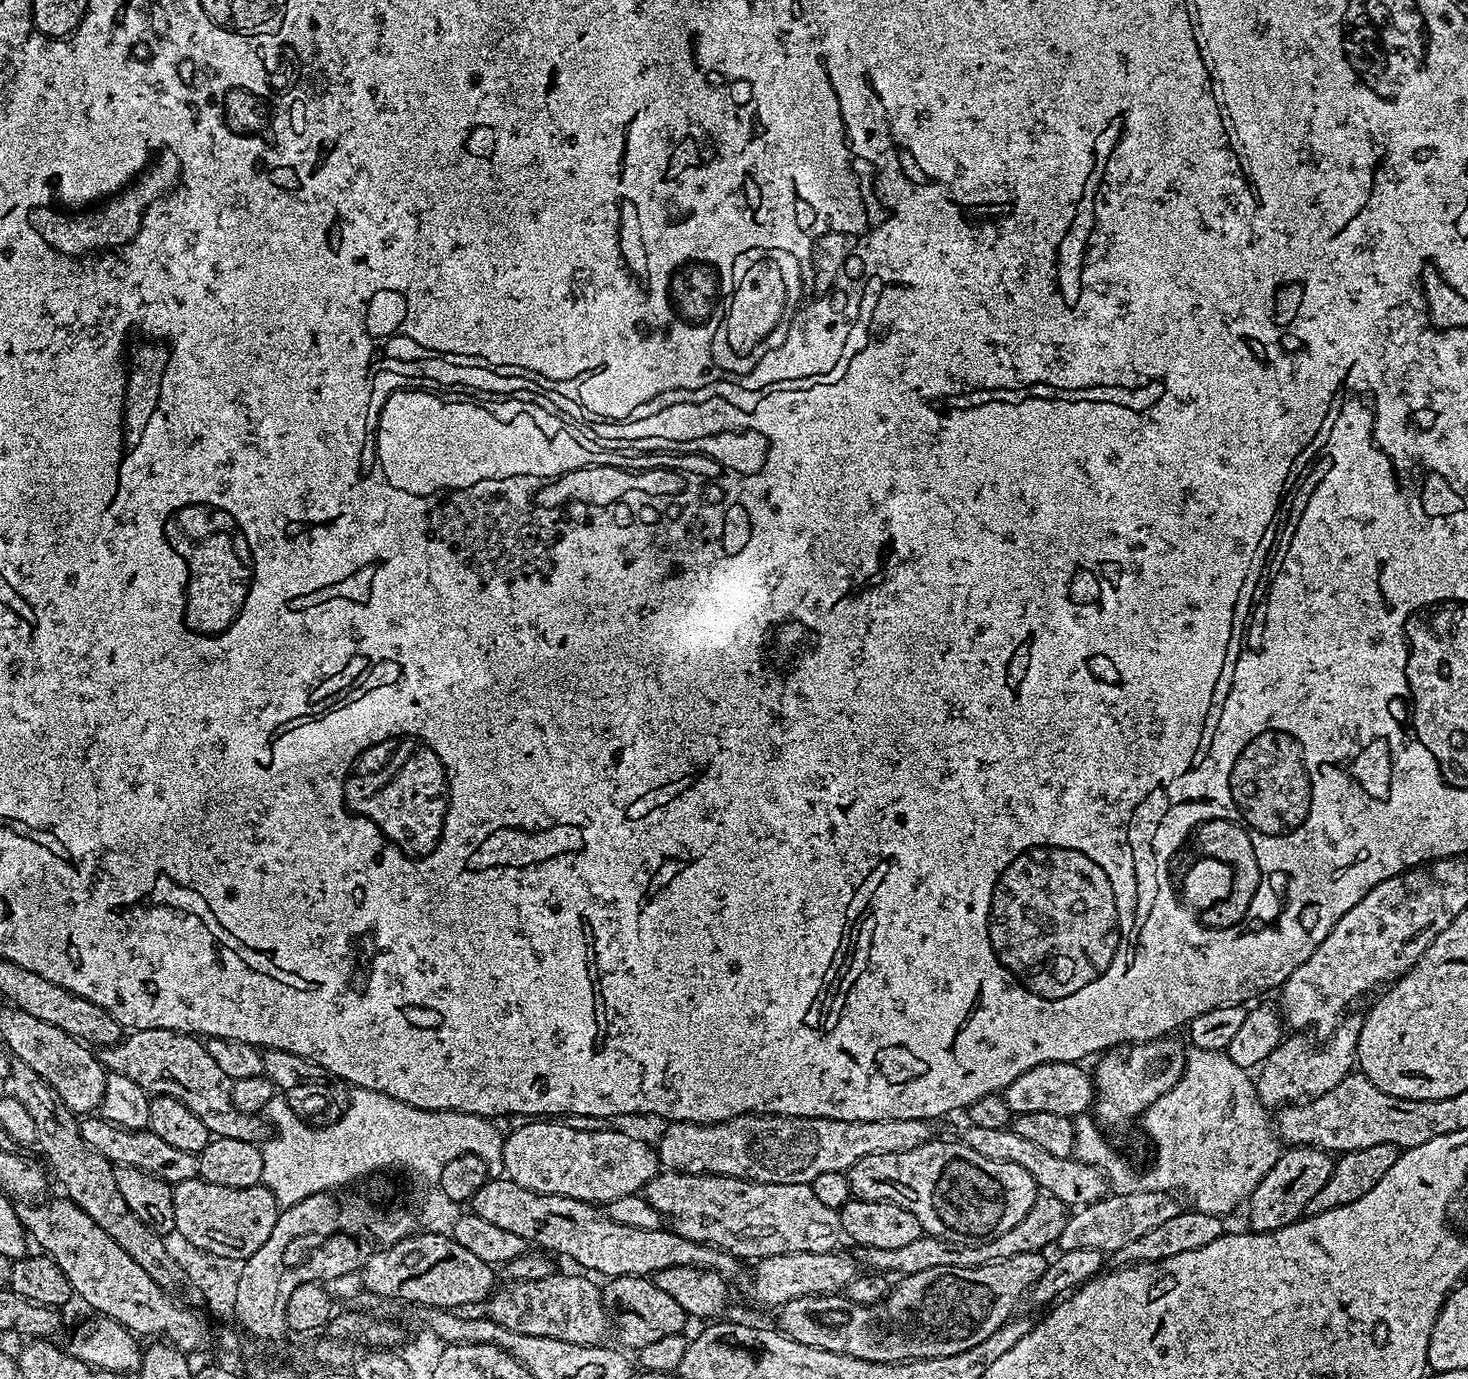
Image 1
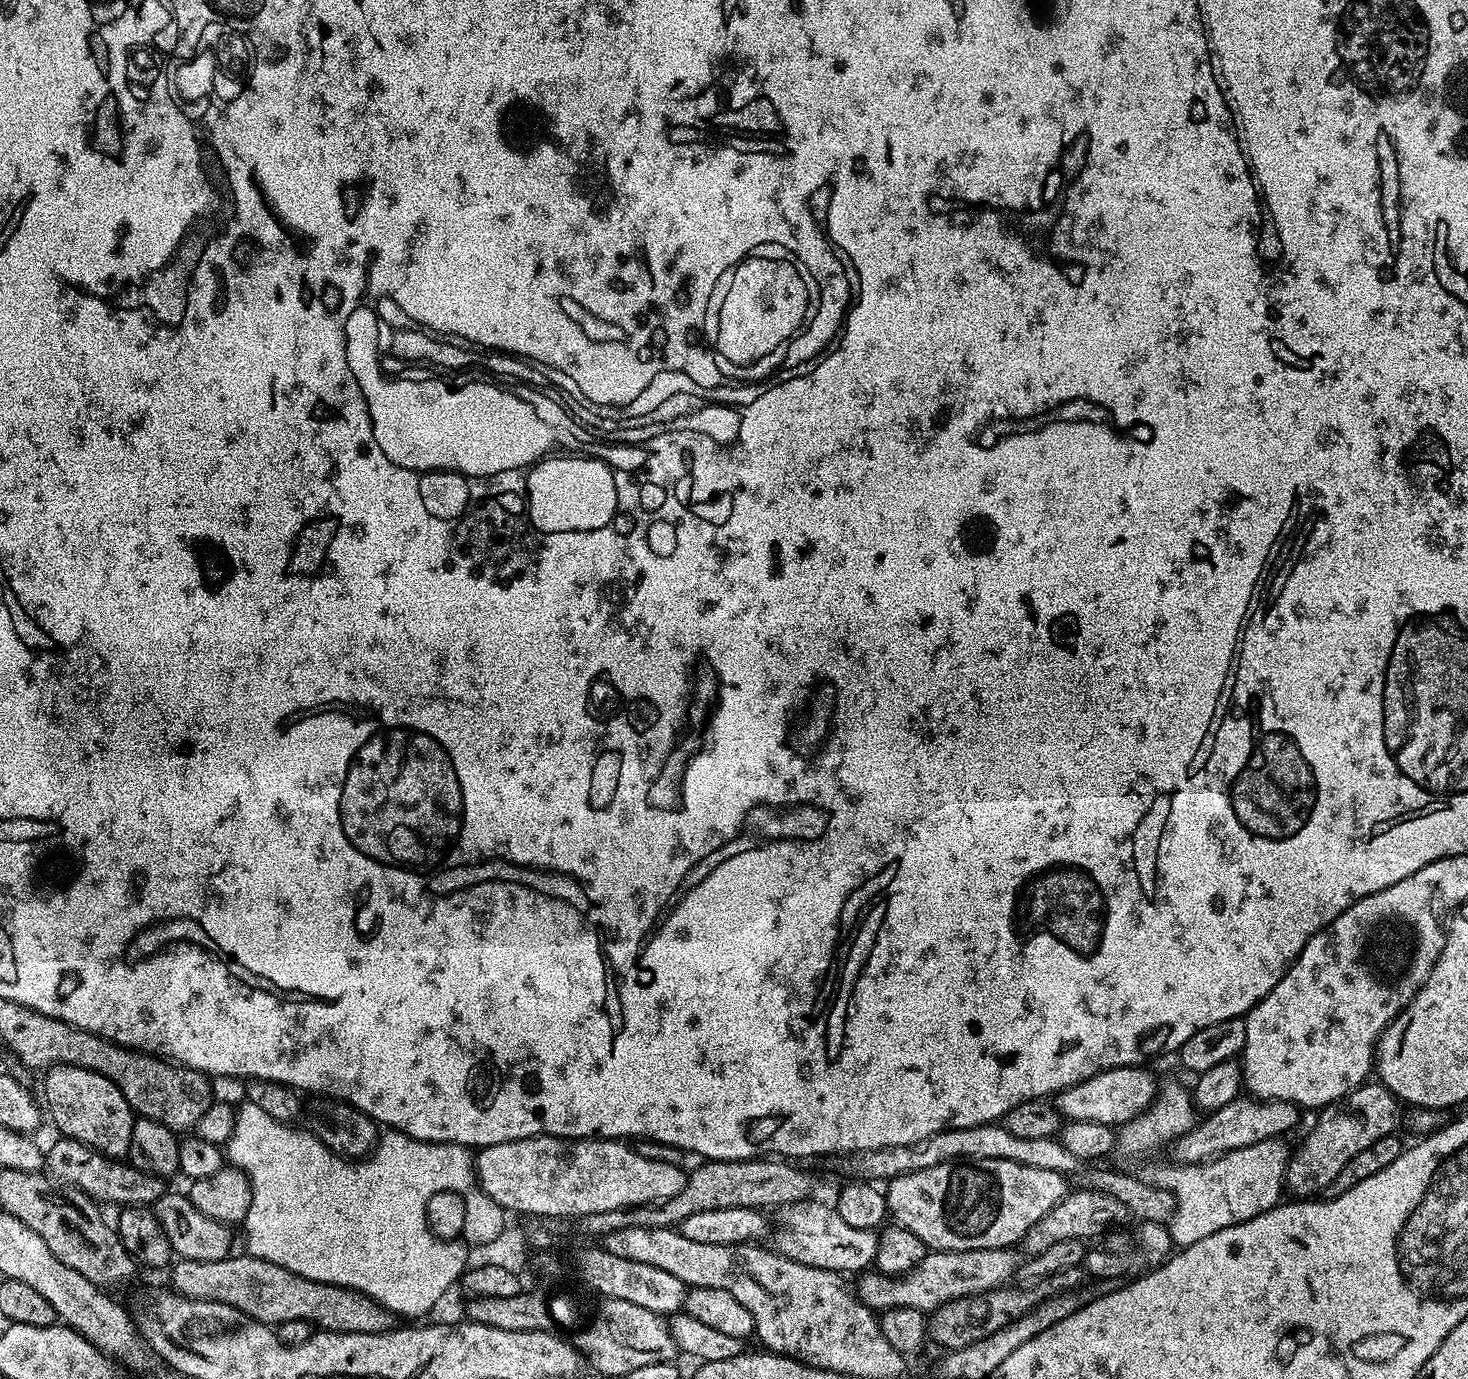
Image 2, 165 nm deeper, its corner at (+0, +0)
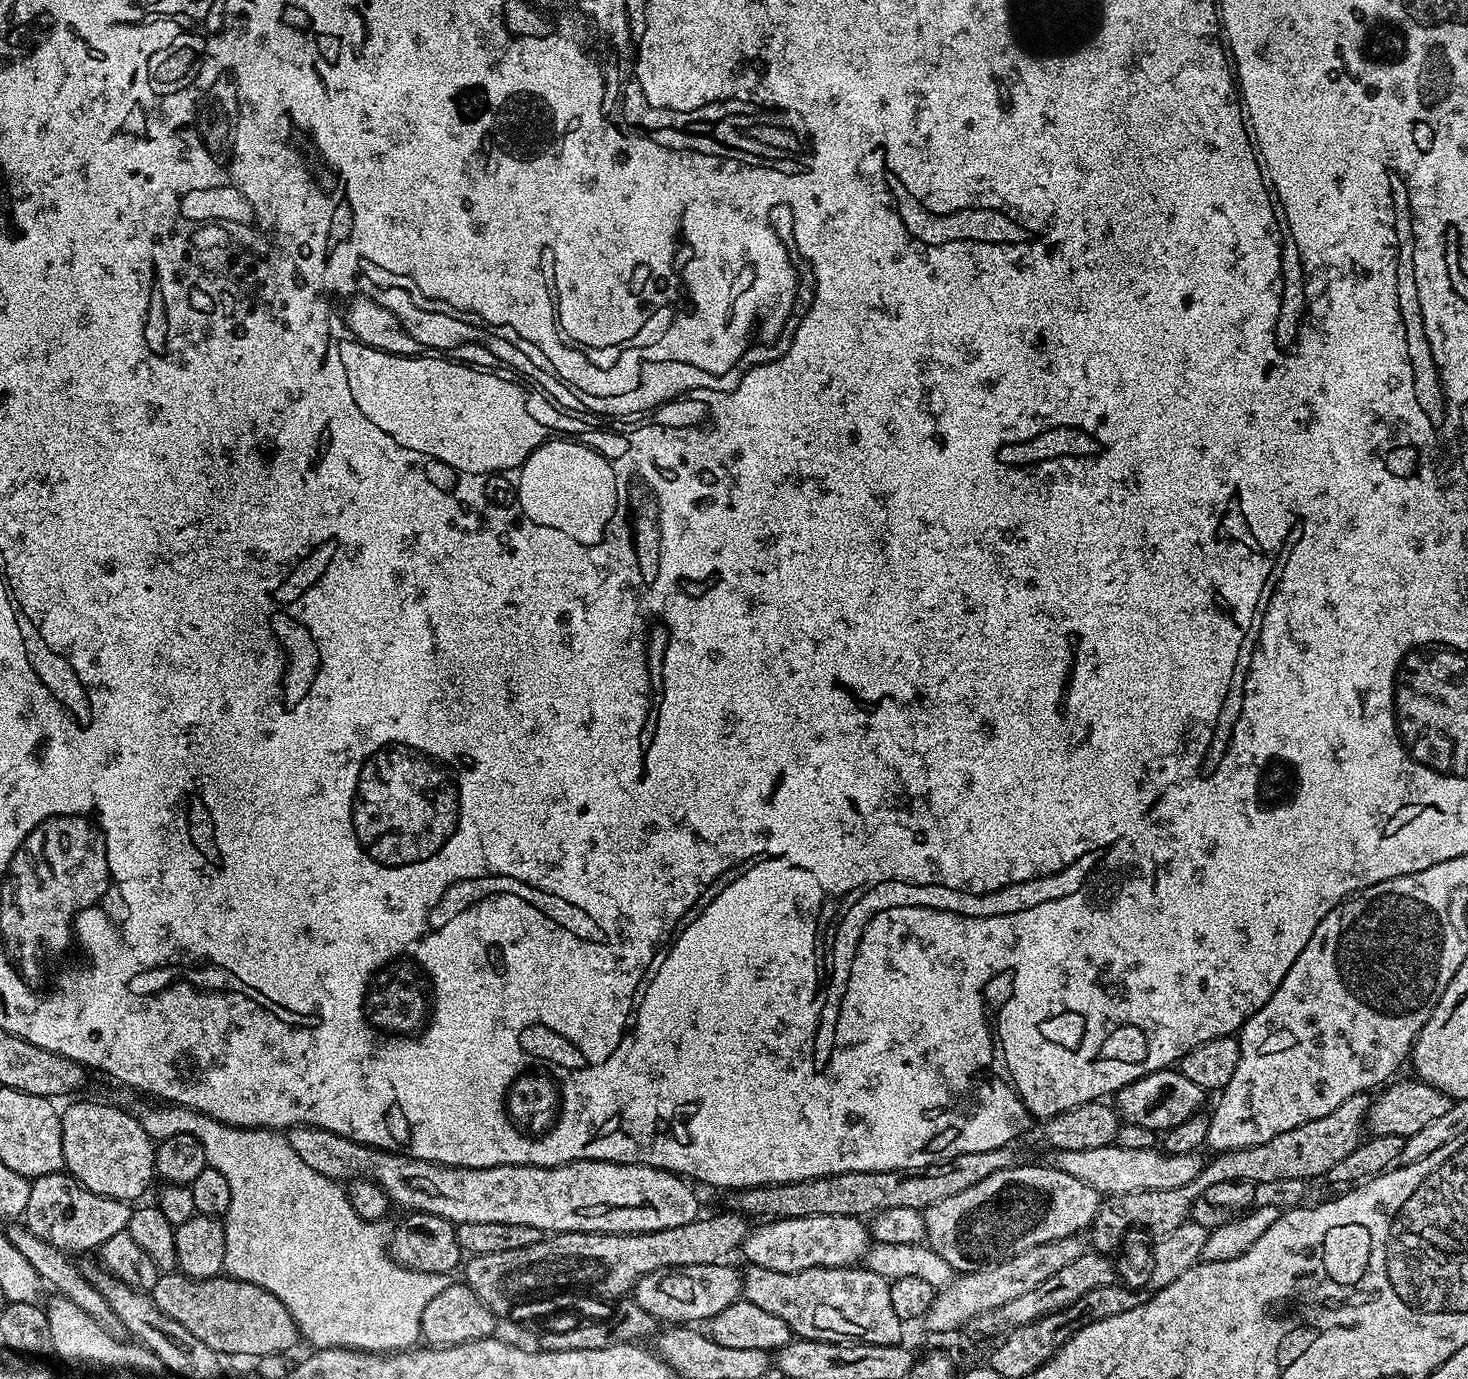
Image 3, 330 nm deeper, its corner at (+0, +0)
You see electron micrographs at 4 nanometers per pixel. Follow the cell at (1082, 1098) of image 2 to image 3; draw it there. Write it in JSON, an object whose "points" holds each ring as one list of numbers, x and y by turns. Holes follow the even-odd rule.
{"points":[[1163,1068,1130,1082,1115,1093,1114,1107,1127,1123,1146,1126,1154,1133,1163,1134,1178,1126,1178,1122,1186,1122,1186,1118,1197,1115,1203,1109,1200,1107,1204,1104,1204,1096,1205,1089,1190,1082,1190,1078,1183,1076,1179,1070]]}

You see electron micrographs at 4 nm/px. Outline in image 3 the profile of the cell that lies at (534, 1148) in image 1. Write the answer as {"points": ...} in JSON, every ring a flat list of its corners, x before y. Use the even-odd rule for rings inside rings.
{"points":[[301,1126,287,1129,286,1135,294,1154,313,1170,337,1182,373,1180,386,1190,393,1205,401,1204,408,1212,438,1214,451,1224,466,1222,518,1222,518,1226,534,1226,541,1234,561,1232,657,1232,674,1226,694,1222,702,1212,702,1203,694,1198,691,1183,685,1177,651,1168,645,1164,615,1164,601,1160,575,1160,562,1166,528,1166,507,1164,489,1168,455,1168,419,1160,402,1152,385,1152,383,1148,370,1148,357,1140,342,1138,330,1130]]}

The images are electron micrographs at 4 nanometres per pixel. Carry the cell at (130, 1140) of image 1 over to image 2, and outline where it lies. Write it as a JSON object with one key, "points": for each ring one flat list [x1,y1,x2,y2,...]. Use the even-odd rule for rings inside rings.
{"points":[[56,1138,56,1141,46,1148,46,1172,53,1181,101,1205,120,1204,119,1206,124,1208,152,1206,166,1191,165,1181,161,1177,140,1172,132,1167,131,1163,104,1157,100,1152,93,1151,92,1148,86,1147,77,1140,67,1138]]}

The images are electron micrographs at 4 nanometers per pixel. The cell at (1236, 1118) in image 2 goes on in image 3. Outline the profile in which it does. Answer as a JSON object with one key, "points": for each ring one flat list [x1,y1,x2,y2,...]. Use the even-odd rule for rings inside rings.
{"points":[[1107,1144,1098,1150,1062,1150,1053,1151,1051,1167,1062,1170,1062,1174,1070,1174,1086,1182,1086,1186,1094,1186,1105,1197,1126,1194,1134,1190,1174,1190,1194,1182,1204,1169,1205,1161,1197,1153,1170,1154,1156,1148,1146,1150,1126,1150,1119,1144]]}

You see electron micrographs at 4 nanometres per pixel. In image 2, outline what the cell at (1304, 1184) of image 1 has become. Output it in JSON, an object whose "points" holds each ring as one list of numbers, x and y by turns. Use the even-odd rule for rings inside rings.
{"points":[[1365,1082,1340,1100,1319,1109,1320,1121,1309,1130,1300,1149,1291,1153,1284,1175,1287,1191,1292,1191,1296,1198,1316,1198,1327,1193,1334,1178,1342,1174,1342,1166,1346,1166,1358,1150,1366,1150,1366,1146,1374,1146,1378,1138,1386,1138,1397,1131,1400,1108,1401,1101,1390,1089,1379,1082]]}

